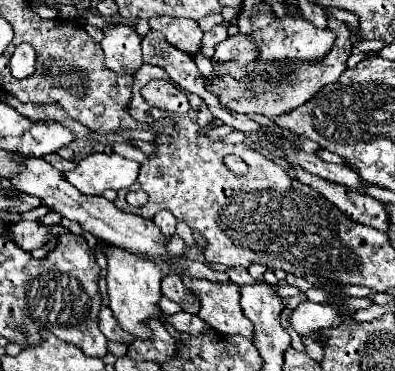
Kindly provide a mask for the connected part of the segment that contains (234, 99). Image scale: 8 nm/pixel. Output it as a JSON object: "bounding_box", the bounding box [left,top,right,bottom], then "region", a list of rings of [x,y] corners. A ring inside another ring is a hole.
{"bounding_box":[207,18,351,116],"region":[[[335,18],[328,19],[328,27],[335,33],[335,46],[331,54],[323,62],[255,62],[243,68],[239,66],[215,66],[215,70],[223,76],[223,80],[209,80],[207,88],[219,96],[219,100],[239,112],[239,114],[265,114],[265,116],[279,116],[289,112],[303,102],[307,102],[313,94],[317,94],[323,86],[333,84],[341,72],[345,70],[345,62],[351,56],[351,44],[347,38],[347,28],[339,24]]]}

